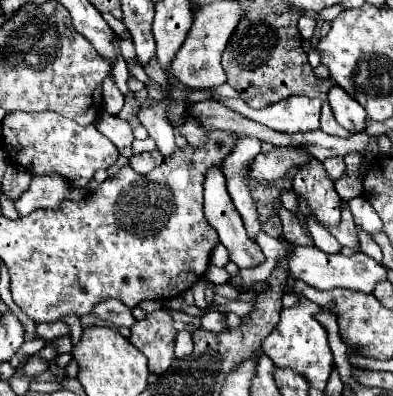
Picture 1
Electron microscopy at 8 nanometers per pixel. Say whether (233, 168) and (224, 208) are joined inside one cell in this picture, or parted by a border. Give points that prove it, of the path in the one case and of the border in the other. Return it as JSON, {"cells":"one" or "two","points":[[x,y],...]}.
{"cells":"two","points":[[221,168],[225,176],[231,201],[234,203],[235,209],[240,213],[240,216],[242,216],[247,235],[253,241],[257,241]]}

